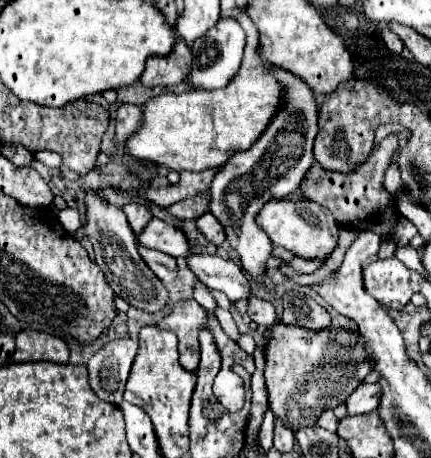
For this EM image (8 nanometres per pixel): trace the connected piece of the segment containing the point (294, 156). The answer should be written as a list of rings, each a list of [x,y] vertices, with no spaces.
[[[265,64],[265,68],[279,80],[279,86],[283,88],[283,108],[275,112],[275,120],[265,128],[263,136],[259,136],[259,142],[255,142],[247,152],[237,152],[227,164],[223,164],[209,188],[211,194],[211,214],[223,224],[225,232],[229,234],[231,246],[239,252],[243,268],[251,274],[263,280],[265,286],[273,288],[269,280],[263,278],[265,262],[271,256],[273,244],[267,240],[267,234],[259,224],[255,224],[255,216],[267,204],[267,200],[279,200],[289,194],[293,194],[305,172],[315,162],[313,158],[313,140],[319,132],[317,128],[317,98],[299,80],[297,76],[291,76],[291,72],[283,72],[281,68],[275,68],[273,64]]]

